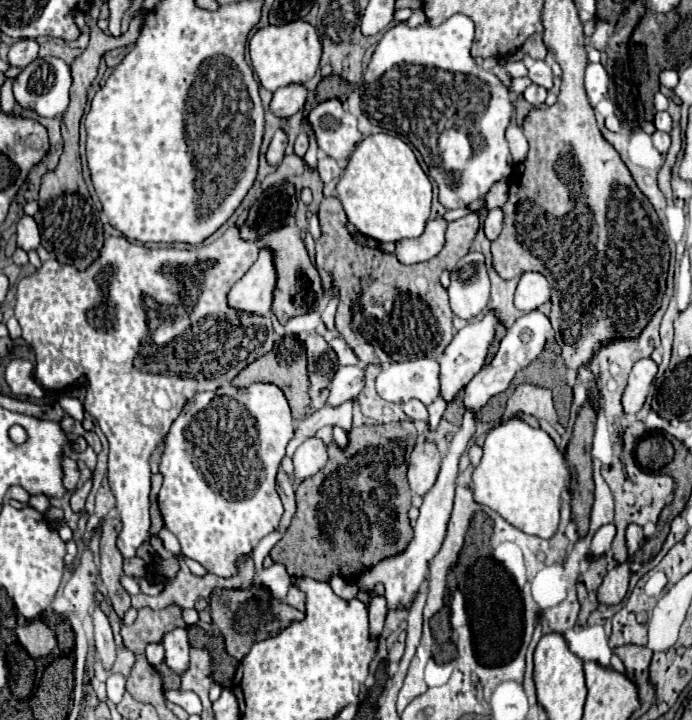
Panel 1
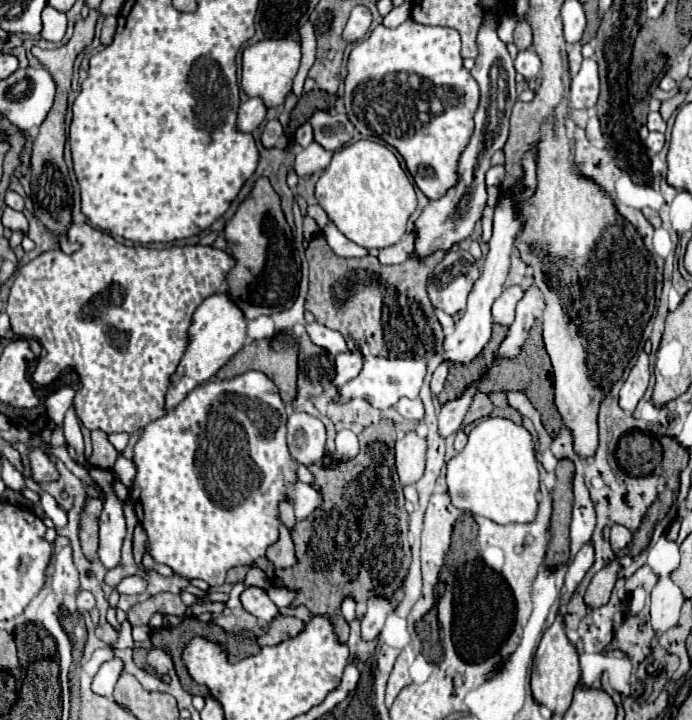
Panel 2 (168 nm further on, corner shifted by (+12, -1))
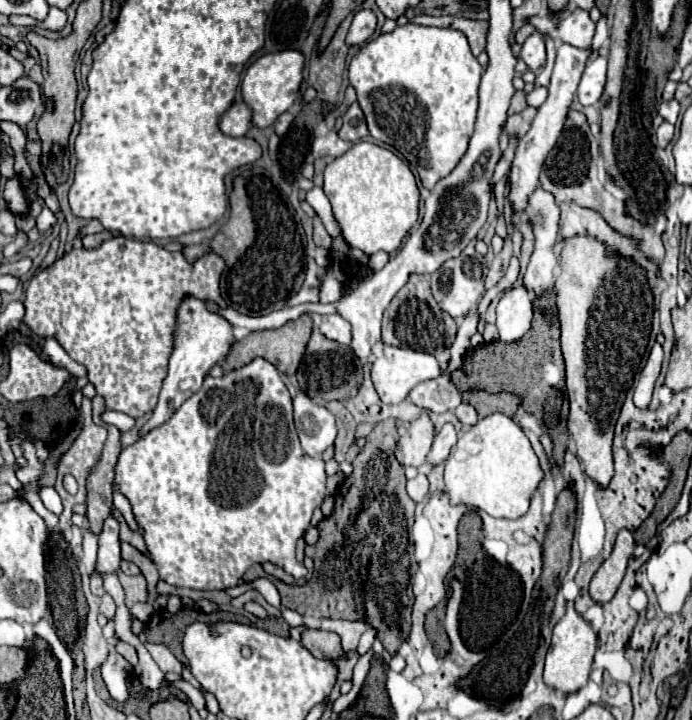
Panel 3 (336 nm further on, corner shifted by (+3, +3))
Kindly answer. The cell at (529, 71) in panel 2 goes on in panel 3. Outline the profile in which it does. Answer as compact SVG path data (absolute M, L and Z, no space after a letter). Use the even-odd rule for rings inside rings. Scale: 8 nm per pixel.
M533 31L527 37L527 41L521 47L521 55L519 57L527 63L527 67L531 71L537 71L539 67L545 65L547 53L545 53L545 37L543 37L541 31Z

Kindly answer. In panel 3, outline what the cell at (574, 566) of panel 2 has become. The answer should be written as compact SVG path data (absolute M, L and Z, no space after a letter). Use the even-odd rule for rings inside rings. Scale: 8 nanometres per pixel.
M567 603L565 617L553 629L553 641L551 641L551 647L547 653L547 661L545 661L545 675L543 675L545 683L563 693L573 693L573 691L581 689L589 679L595 649L597 649L597 633L573 609L573 603Z

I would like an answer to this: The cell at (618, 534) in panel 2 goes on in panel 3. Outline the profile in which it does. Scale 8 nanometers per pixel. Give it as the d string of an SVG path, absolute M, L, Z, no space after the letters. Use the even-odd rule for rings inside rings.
M627 529L619 531L611 555L603 561L603 565L597 569L597 573L593 575L593 579L589 583L589 595L593 601L603 605L613 599L613 595L625 575L627 561L631 557L633 549L635 549L633 533Z

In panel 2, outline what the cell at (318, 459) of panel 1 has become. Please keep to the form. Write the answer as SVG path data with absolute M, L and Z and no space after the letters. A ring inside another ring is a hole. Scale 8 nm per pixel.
M292 413L288 417L288 451L292 459L302 465L316 463L324 457L326 431L320 419L306 413Z

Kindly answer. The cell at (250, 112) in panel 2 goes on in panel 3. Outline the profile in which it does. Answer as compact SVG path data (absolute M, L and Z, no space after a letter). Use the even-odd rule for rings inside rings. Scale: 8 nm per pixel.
M233 101L233 105L221 115L219 129L229 137L243 137L251 127L251 109L243 101Z

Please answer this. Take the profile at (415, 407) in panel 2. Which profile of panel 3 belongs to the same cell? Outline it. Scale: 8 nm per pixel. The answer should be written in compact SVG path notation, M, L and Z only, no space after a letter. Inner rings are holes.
M443 373L441 377L429 379L419 383L409 399L425 409L425 411L433 411L433 413L445 413L445 411L455 411L455 407L463 401L461 399L461 391L451 383L451 375Z

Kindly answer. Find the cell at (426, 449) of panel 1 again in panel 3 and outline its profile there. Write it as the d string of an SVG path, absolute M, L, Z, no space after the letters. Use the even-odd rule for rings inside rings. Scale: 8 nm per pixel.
M421 413L405 431L405 435L399 439L397 449L395 449L395 457L399 459L401 465L413 465L413 467L421 467L425 463L425 457L433 445L433 423L429 419L427 413Z

